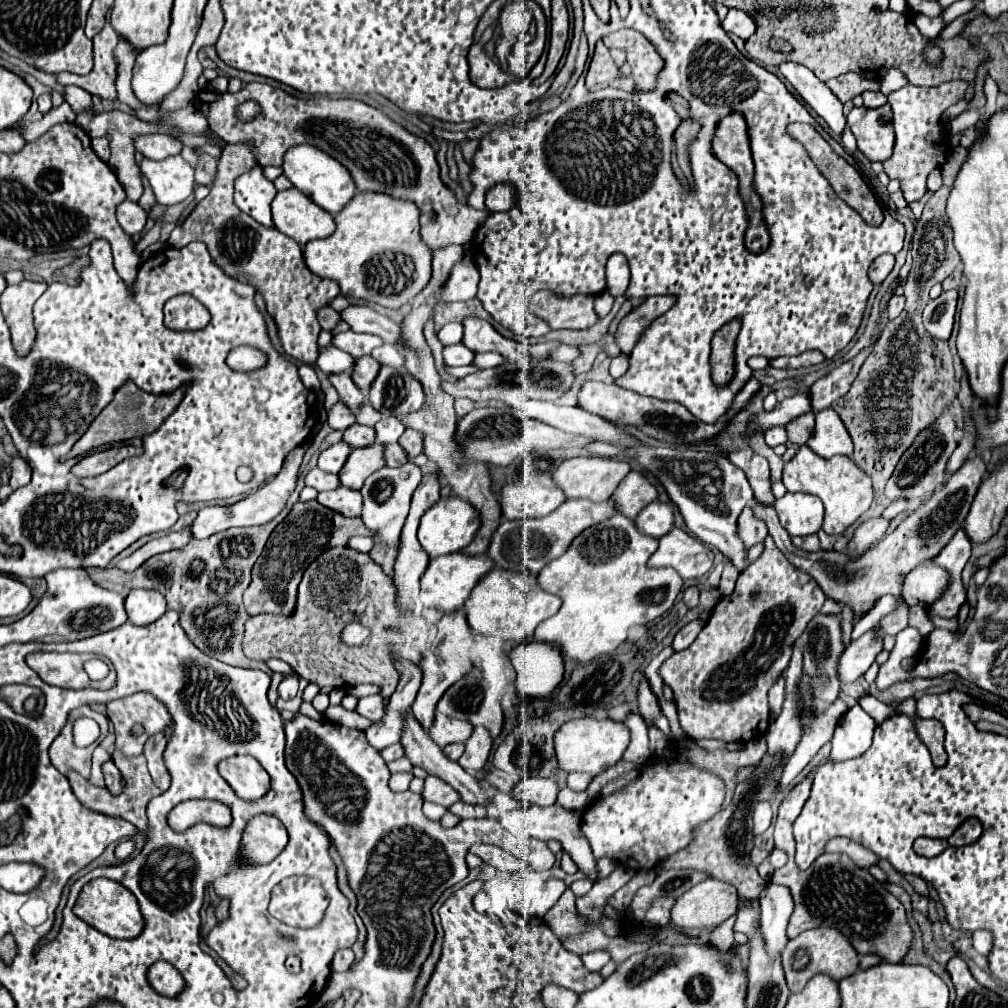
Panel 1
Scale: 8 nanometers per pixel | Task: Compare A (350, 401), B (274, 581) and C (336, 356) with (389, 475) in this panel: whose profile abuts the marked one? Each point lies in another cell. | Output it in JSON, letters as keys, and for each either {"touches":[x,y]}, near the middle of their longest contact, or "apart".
{"A":"apart","B":{"touches":[366,526]},"C":"apart"}

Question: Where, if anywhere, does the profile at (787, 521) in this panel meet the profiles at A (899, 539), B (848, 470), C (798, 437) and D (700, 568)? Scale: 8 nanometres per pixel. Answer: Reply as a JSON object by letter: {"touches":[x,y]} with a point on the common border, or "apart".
{"A":{"touches":[780,522]},"B":{"touches":[818,499]},"C":"apart","D":"apart"}

